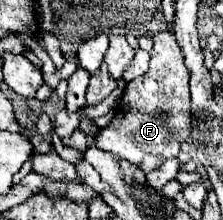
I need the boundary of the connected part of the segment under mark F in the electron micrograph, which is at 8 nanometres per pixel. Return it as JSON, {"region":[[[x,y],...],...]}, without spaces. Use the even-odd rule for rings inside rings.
{"region":[[[156,32],[154,34],[154,48],[150,52],[150,68],[140,78],[126,84],[120,108],[112,122],[102,128],[102,134],[98,134],[96,144],[100,150],[108,150],[118,158],[124,158],[132,164],[138,164],[146,174],[156,170],[164,160],[176,158],[180,152],[180,144],[188,140],[192,130],[192,112],[190,112],[190,90],[188,90],[188,68],[184,66],[184,58],[180,52],[180,46],[172,32]]]}

